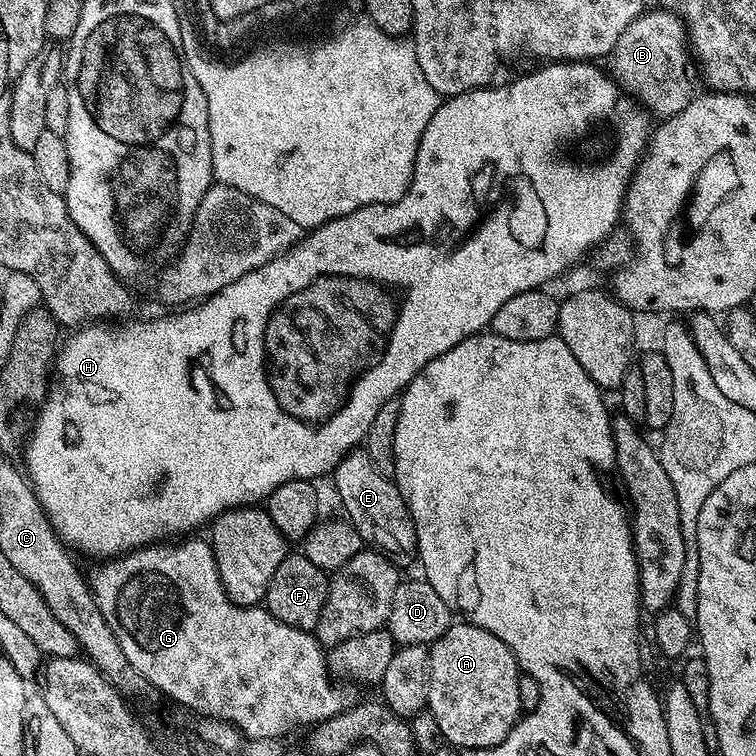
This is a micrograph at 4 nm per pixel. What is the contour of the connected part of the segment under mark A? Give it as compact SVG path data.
M453 622L428 648L428 707L445 741L456 748L501 744L522 715L518 682L522 673L514 654L494 634L467 622Z

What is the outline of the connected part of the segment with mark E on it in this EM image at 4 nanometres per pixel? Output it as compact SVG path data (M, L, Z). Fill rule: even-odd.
M359 447L347 452L335 472L331 473L330 480L336 483L336 496L340 499L341 506L344 507L343 515L356 528L365 545L371 546L398 566L405 566L404 564L410 563L411 560L413 563L417 559L416 527L412 521L410 510L406 506L402 494L396 489L395 479L387 480L379 473L374 462L371 461L368 451Z

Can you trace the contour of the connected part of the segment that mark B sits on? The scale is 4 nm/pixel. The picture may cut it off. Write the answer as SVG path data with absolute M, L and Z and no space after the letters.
M650 8L622 30L606 58L606 68L625 93L639 101L653 117L667 118L686 110L692 101L694 89L688 60L690 64L688 30L684 21L672 12Z

